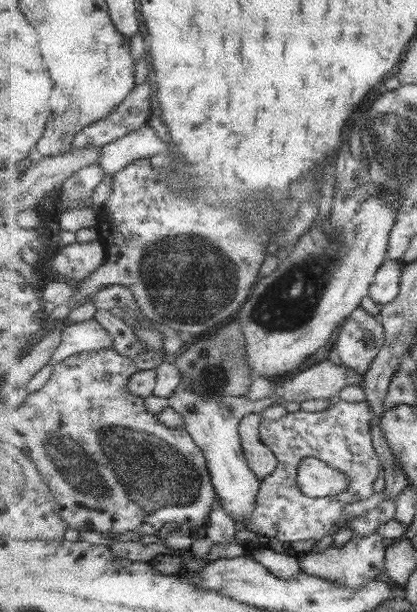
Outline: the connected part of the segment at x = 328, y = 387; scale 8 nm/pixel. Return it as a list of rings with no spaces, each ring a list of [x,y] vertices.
[[[323,361],[286,379],[274,381],[276,398],[289,402],[307,402],[331,398],[341,392],[349,382],[348,367],[337,365],[332,361]]]

